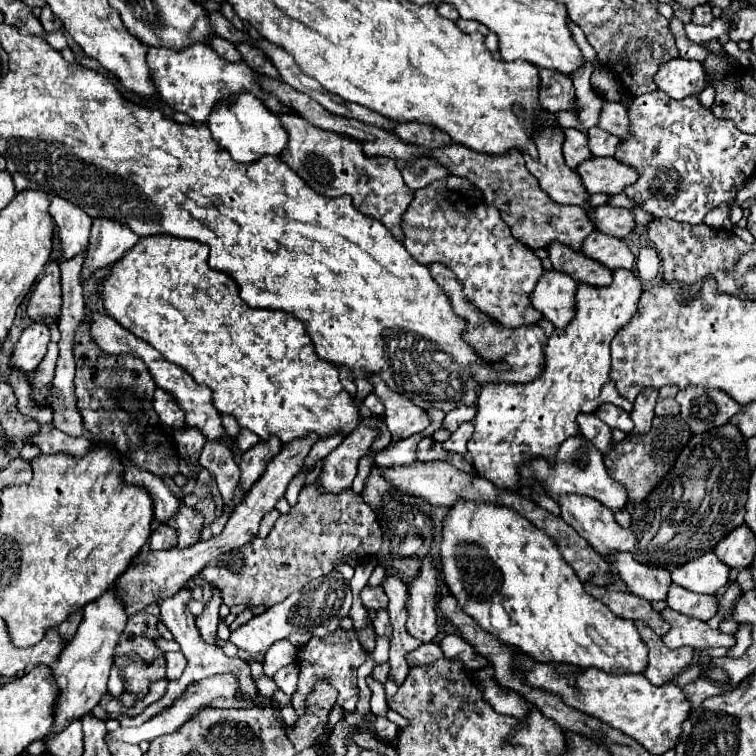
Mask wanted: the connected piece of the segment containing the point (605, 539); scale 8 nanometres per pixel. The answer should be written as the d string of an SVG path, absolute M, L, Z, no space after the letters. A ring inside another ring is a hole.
M724 424L714 430L706 430L702 434L696 434L690 438L690 442L680 452L676 464L666 474L666 478L648 494L648 524L634 522L634 530L622 528L614 520L614 512L606 506L600 506L594 498L580 496L580 494L562 494L558 498L558 504L562 508L562 518L566 524L570 524L592 548L606 560L612 554L618 552L632 552L636 562L646 566L658 566L666 570L674 570L706 552L712 552L716 544L728 536L734 528L744 524L744 504L748 494L748 480L752 476L752 468L746 460L746 438L740 434L740 430L734 424Z

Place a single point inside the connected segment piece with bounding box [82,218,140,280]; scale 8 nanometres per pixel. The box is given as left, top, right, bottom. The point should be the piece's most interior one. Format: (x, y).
(109, 241)

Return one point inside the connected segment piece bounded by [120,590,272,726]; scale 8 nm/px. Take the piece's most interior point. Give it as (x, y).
(204, 659)

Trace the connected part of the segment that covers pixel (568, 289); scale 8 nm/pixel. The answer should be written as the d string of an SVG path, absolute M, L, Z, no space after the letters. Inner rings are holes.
M558 270L544 272L532 292L532 304L536 304L536 310L540 310L554 328L562 330L574 318L576 286L578 284L568 278L568 274L560 274Z

